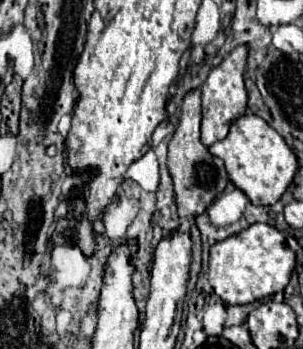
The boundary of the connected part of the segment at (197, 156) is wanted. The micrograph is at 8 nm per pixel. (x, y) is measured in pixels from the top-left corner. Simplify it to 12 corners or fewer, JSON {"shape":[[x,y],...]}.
{"shape":[[200,89],[186,93],[166,167],[178,215],[224,191],[224,163],[200,143]]}

